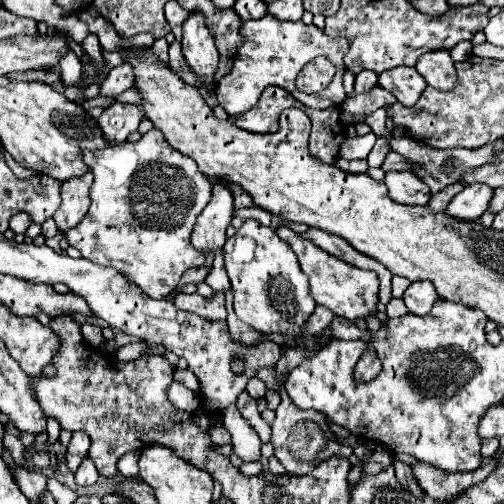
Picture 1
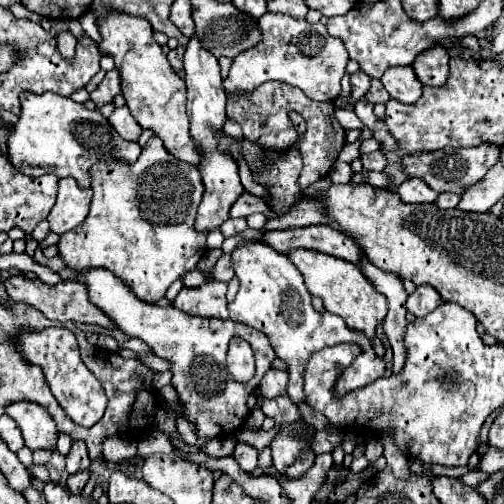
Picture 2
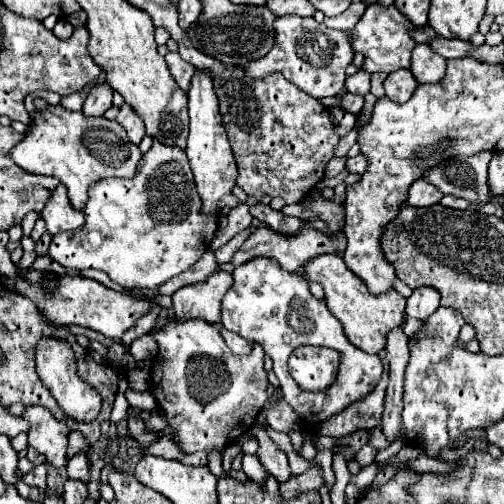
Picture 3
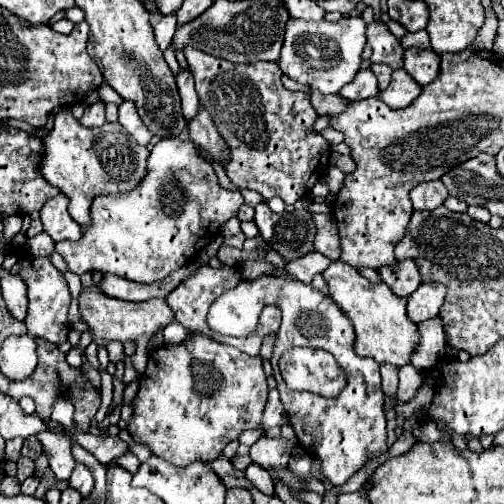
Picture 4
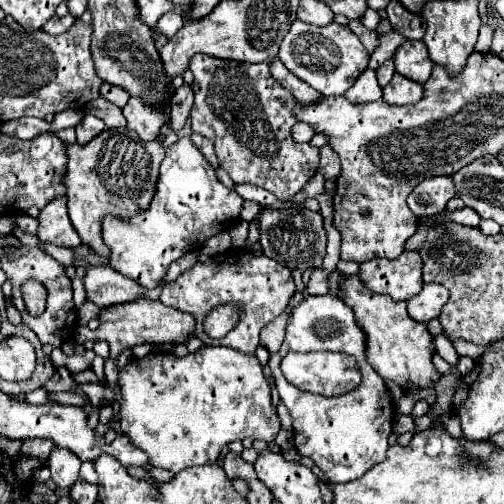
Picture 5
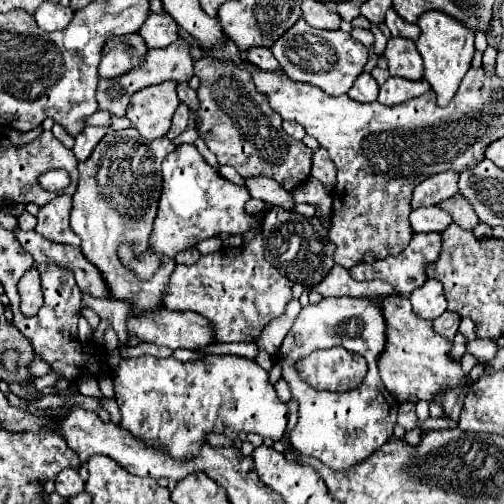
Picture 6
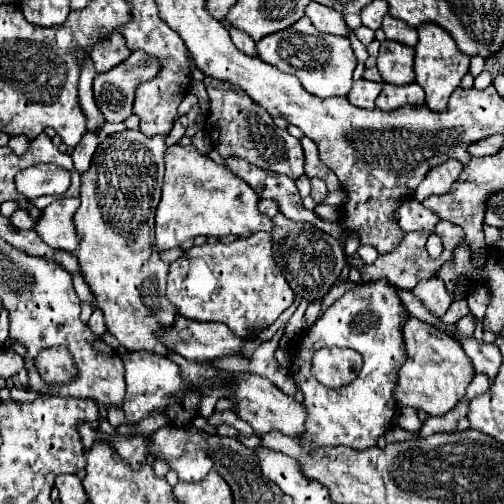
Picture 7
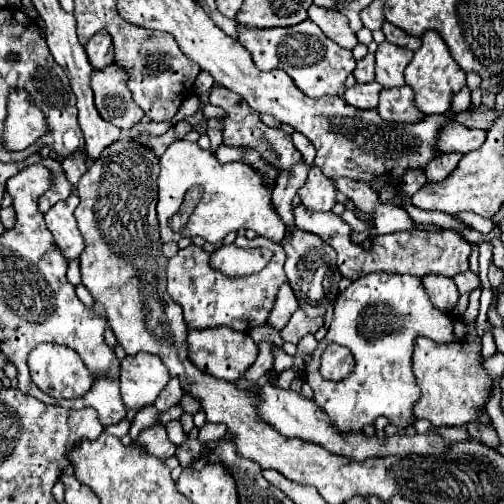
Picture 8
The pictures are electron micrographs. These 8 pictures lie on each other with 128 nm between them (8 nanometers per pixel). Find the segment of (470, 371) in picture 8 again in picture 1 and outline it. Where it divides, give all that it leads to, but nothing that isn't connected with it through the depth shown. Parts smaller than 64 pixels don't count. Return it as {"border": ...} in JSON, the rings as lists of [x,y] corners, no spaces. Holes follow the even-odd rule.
{"border":[[[278,226],[276,232],[278,232],[278,236],[282,240],[286,240],[290,244],[294,254],[298,256],[300,268],[308,276],[310,294],[316,300],[316,304],[322,304],[328,310],[332,310],[336,316],[348,318],[352,322],[356,318],[368,316],[376,308],[376,302],[378,302],[378,276],[376,276],[376,272],[344,264],[336,256],[324,252],[322,248],[316,248],[316,244],[312,244],[306,238],[302,238],[294,230],[290,230],[288,226]]]}

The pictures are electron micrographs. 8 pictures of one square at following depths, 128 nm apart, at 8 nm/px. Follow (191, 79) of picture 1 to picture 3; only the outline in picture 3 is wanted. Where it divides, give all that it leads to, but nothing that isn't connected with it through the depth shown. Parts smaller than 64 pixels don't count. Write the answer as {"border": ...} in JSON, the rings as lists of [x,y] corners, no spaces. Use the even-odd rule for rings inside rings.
{"border":[[[168,52],[168,54],[166,54],[166,64],[168,64],[168,68],[170,68],[174,80],[178,82],[178,86],[180,86],[182,90],[188,90],[188,84],[190,84],[192,72],[194,72],[192,64],[188,64],[186,60],[182,60],[178,52]]]}

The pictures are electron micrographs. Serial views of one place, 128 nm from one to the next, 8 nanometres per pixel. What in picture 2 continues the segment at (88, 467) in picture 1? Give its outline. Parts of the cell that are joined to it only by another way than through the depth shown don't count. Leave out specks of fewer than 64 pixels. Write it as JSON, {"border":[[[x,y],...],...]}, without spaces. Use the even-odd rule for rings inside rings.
{"border":[[[80,470],[80,472],[72,474],[66,484],[68,484],[68,488],[70,488],[72,494],[80,494],[82,488],[84,488],[84,484],[88,482],[88,478],[90,478],[90,470]]]}

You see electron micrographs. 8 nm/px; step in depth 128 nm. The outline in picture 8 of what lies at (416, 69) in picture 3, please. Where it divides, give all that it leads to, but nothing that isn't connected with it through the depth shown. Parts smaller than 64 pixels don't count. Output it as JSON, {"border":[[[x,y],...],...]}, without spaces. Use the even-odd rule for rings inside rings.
{"border":[[[392,42],[378,44],[376,50],[376,82],[384,88],[404,86],[404,68],[412,60],[412,50],[400,48]]]}

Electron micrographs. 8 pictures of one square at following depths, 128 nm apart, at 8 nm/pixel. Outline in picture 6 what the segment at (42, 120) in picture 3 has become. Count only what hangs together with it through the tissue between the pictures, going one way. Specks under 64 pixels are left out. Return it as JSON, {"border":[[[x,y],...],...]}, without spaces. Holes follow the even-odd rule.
{"border":[[[126,128],[118,132],[108,132],[96,144],[90,158],[78,164],[80,178],[76,194],[72,196],[74,206],[70,214],[70,226],[82,238],[80,248],[84,256],[102,272],[112,298],[130,300],[134,304],[134,312],[152,310],[162,304],[162,294],[176,262],[164,260],[160,272],[156,272],[152,280],[144,282],[122,266],[116,248],[120,242],[128,242],[134,244],[136,252],[146,250],[158,208],[158,198],[162,192],[160,164],[174,148],[176,144],[170,142],[166,136],[148,142],[138,134],[136,128]]]}

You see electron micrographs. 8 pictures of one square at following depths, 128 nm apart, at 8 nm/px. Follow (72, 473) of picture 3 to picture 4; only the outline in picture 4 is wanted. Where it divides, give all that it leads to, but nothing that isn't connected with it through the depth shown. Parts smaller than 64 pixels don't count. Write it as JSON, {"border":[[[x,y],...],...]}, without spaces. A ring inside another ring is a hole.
{"border":[[[76,462],[74,472],[72,472],[68,484],[70,484],[72,488],[76,488],[78,492],[82,492],[82,496],[88,496],[88,494],[92,492],[92,488],[94,488],[92,472],[90,472],[82,462]]]}

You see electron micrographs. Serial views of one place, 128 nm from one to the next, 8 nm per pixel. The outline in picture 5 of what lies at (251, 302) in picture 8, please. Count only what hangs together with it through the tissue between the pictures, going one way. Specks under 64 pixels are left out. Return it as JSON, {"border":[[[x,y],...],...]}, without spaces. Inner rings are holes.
{"border":[[[232,248],[232,252],[224,252],[214,258],[208,258],[206,262],[198,262],[194,268],[180,274],[174,282],[168,282],[162,288],[160,302],[180,312],[192,314],[196,320],[194,336],[200,338],[206,346],[230,346],[234,350],[254,354],[260,344],[260,330],[284,312],[294,290],[296,286],[288,268],[270,260],[268,256],[254,256],[244,248]],[[224,302],[242,304],[244,308],[242,322],[222,340],[208,338],[202,330],[202,320],[214,306]]]}

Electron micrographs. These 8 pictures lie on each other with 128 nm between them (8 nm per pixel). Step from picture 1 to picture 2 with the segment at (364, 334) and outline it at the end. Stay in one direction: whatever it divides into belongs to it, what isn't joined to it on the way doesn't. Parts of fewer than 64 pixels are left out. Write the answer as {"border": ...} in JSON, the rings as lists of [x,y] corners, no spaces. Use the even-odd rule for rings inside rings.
{"border":[[[246,240],[232,252],[232,268],[240,282],[240,290],[234,302],[228,304],[230,320],[252,326],[270,338],[276,356],[288,362],[288,374],[290,374],[288,396],[294,404],[304,400],[302,374],[310,354],[322,350],[324,346],[352,342],[362,348],[362,354],[348,366],[348,376],[342,376],[336,382],[336,394],[364,388],[384,374],[384,360],[376,356],[372,344],[362,332],[348,328],[346,322],[340,320],[340,316],[334,316],[328,312],[318,314],[312,308],[310,294],[304,286],[304,278],[300,276],[300,270],[290,262],[286,254],[276,252],[266,242],[262,244],[260,240]]]}

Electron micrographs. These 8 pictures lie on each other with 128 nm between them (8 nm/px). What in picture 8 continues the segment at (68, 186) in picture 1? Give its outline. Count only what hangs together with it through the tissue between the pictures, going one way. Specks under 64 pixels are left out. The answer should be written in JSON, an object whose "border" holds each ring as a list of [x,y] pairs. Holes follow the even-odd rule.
{"border":[[[72,194],[68,200],[54,204],[46,212],[46,226],[52,232],[56,246],[68,260],[78,258],[80,252],[84,250],[84,238],[74,220],[74,210],[76,210],[78,202],[80,202],[78,196]]]}

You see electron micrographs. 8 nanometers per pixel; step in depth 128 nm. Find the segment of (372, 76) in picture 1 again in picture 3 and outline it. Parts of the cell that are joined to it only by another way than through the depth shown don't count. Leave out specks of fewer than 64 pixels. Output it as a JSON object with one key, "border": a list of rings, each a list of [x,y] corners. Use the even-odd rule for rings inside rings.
{"border":[[[358,70],[356,74],[348,76],[346,78],[346,90],[352,92],[352,94],[368,94],[370,92],[370,74],[364,72],[364,70]],[[345,112],[340,124],[335,126],[335,130],[340,137],[343,137],[354,128],[355,123],[356,116],[350,112]]]}

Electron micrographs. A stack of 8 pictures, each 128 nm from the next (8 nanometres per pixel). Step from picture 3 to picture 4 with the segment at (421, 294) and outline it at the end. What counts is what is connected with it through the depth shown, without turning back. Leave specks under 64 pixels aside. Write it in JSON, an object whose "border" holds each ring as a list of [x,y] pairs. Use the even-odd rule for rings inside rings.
{"border":[[[420,284],[414,294],[408,296],[408,316],[412,322],[422,322],[436,318],[444,302],[446,288],[444,284]]]}

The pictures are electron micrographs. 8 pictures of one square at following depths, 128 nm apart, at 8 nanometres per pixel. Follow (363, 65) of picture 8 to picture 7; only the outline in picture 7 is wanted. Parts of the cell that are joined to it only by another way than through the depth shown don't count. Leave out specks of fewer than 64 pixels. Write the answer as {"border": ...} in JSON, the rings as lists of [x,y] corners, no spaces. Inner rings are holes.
{"border":[[[368,58],[368,60],[366,60],[366,72],[364,72],[364,78],[366,78],[366,80],[374,80],[374,82],[384,84],[384,80],[382,80],[378,68],[376,68],[376,58]]]}

